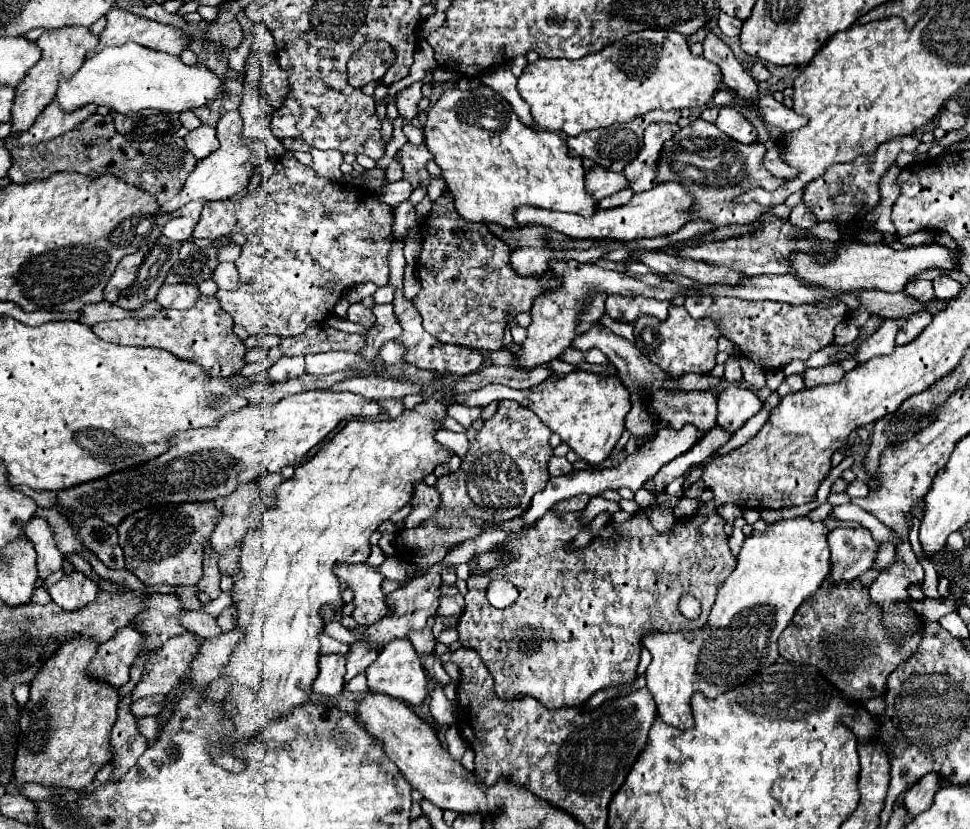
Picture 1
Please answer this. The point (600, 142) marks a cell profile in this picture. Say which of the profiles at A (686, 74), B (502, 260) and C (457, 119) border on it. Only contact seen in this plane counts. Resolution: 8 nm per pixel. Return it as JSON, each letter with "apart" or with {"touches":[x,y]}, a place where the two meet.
{"A":{"touches":[625,122]},"B":"apart","C":{"touches":[569,150]}}

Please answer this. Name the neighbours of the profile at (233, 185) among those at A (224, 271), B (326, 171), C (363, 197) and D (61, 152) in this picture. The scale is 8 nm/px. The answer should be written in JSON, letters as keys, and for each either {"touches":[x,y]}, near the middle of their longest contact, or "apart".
{"A":"apart","B":"apart","C":{"touches":[219,199]},"D":{"touches":[182,185]}}

